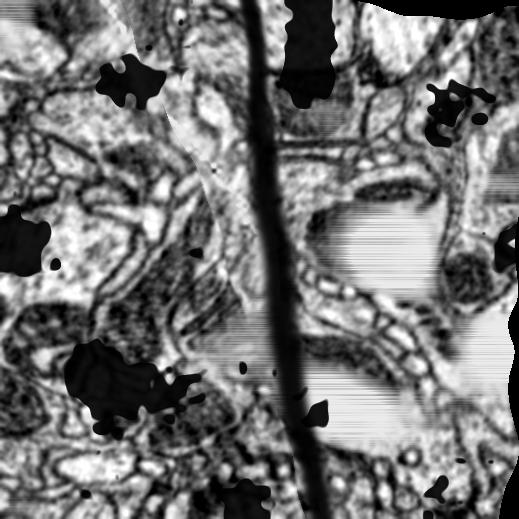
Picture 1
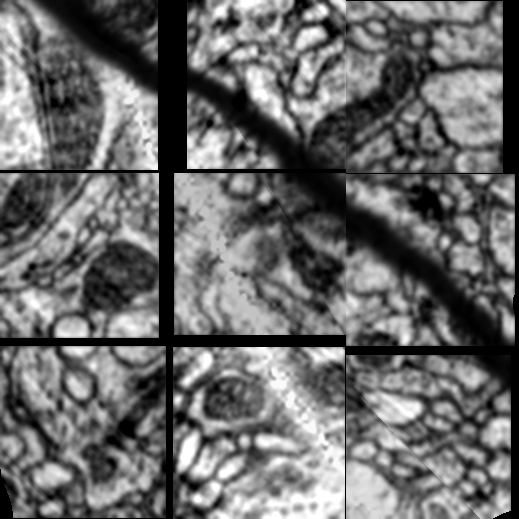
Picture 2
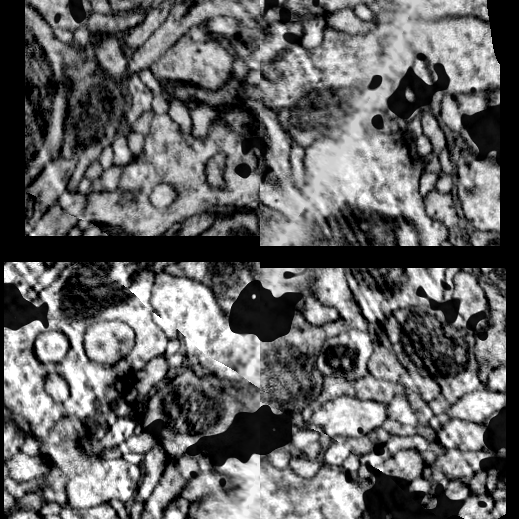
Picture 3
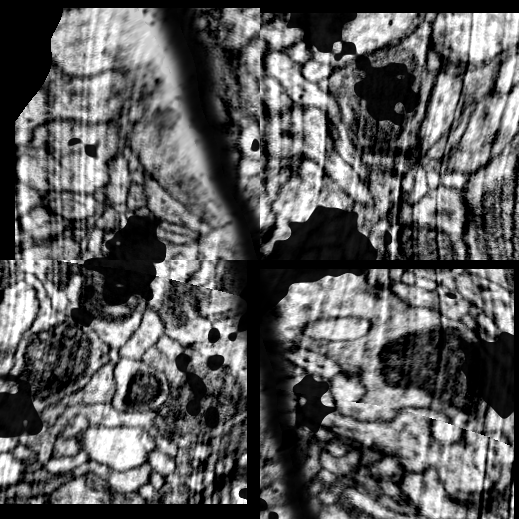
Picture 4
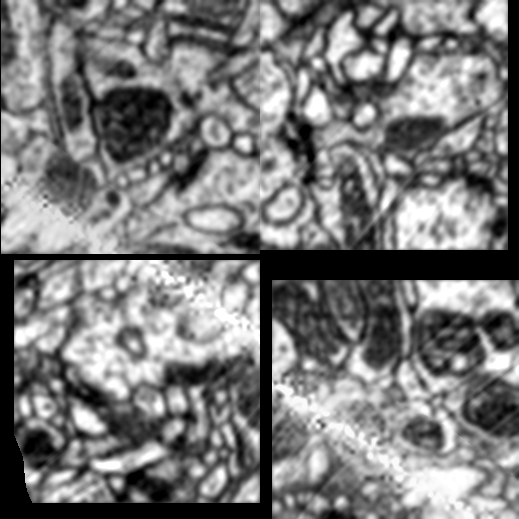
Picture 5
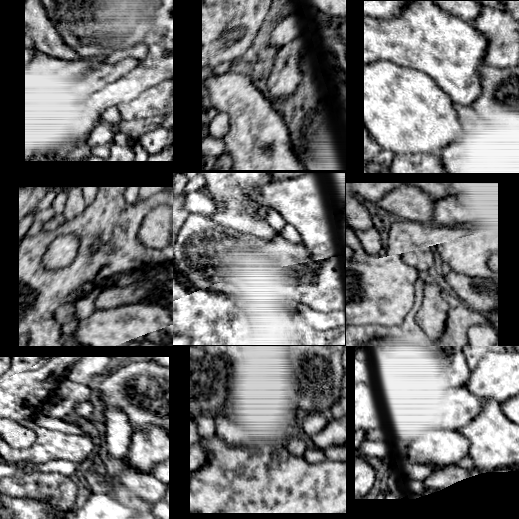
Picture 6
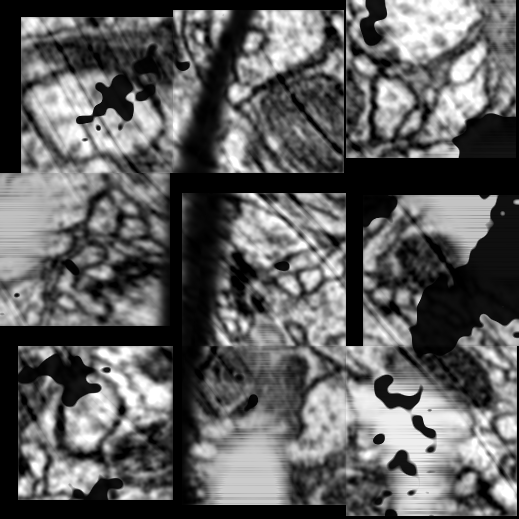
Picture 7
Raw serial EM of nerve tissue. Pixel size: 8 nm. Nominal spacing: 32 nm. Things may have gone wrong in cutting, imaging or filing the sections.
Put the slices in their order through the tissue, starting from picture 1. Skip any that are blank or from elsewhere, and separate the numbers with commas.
1, 5, 4, 7, 3, 2, 6

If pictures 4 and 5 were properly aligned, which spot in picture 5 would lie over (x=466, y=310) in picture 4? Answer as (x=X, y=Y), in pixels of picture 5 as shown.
(x=128, y=229)

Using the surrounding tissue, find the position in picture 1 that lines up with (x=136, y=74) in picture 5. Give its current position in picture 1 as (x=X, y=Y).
(x=356, y=195)

